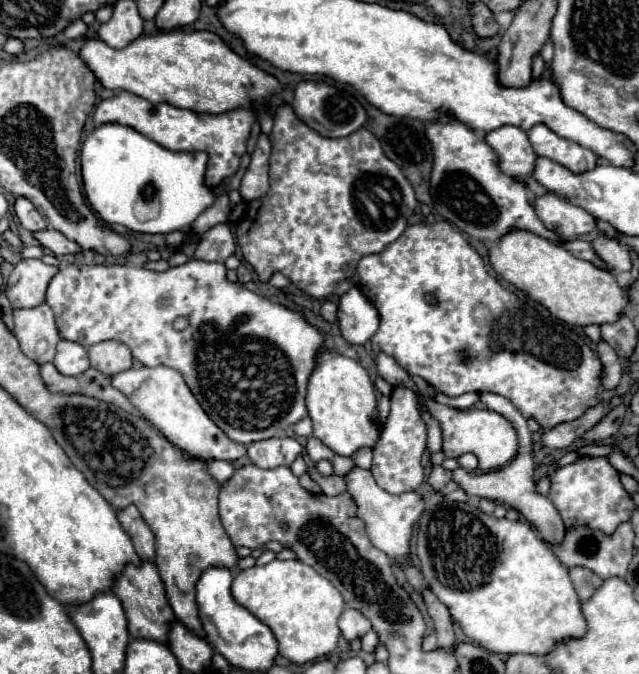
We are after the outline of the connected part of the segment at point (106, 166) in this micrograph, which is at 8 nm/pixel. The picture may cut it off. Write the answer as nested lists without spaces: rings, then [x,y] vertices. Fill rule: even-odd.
[[[106,123],[82,143],[80,165],[84,193],[90,207],[106,223],[120,223],[138,233],[170,233],[190,227],[196,217],[214,203],[214,193],[204,185],[208,155],[202,151],[176,153],[120,123]],[[138,199],[158,205],[156,217],[138,219]]]

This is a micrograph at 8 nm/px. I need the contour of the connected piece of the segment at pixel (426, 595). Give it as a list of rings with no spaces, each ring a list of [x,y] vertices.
[[[430,587],[422,589],[422,599],[428,607],[428,615],[434,619],[434,627],[438,631],[438,647],[452,651],[452,643],[456,641],[454,635],[454,623],[452,623],[452,615],[448,611],[448,607],[444,607],[444,603],[440,603],[440,599],[436,599],[436,595],[432,593]]]

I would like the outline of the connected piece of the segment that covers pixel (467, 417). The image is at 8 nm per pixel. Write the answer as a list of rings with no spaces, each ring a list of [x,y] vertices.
[[[432,399],[426,401],[428,409],[432,413],[432,417],[436,417],[442,425],[442,437],[444,437],[444,453],[446,457],[460,457],[462,453],[472,451],[478,461],[480,461],[480,469],[488,471],[488,469],[500,469],[502,465],[510,463],[516,457],[518,451],[518,437],[514,427],[510,425],[508,419],[504,419],[500,413],[494,413],[490,409],[468,409],[468,411],[458,411],[446,405],[440,405]]]

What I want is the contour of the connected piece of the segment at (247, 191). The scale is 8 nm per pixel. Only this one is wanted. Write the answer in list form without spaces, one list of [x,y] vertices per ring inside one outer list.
[[[260,135],[258,145],[252,153],[252,161],[242,177],[242,185],[240,185],[240,195],[244,197],[244,201],[252,201],[252,199],[260,199],[266,195],[268,191],[268,159],[270,159],[270,141],[266,135]]]

